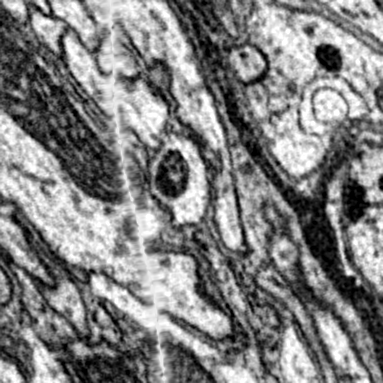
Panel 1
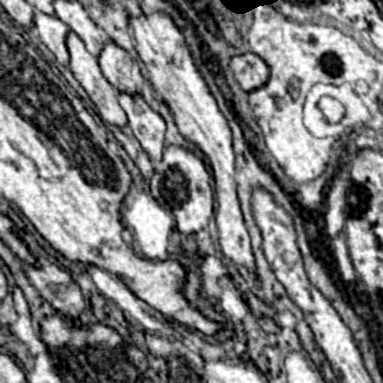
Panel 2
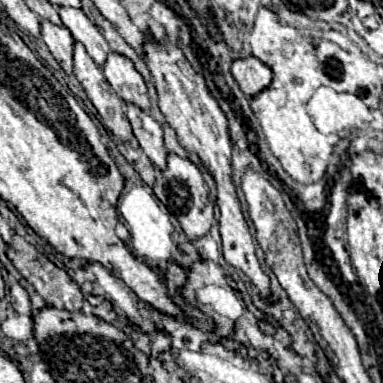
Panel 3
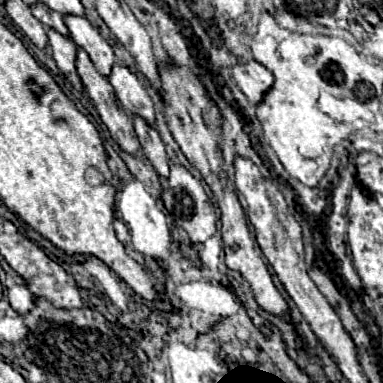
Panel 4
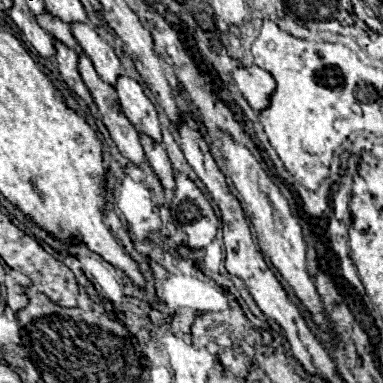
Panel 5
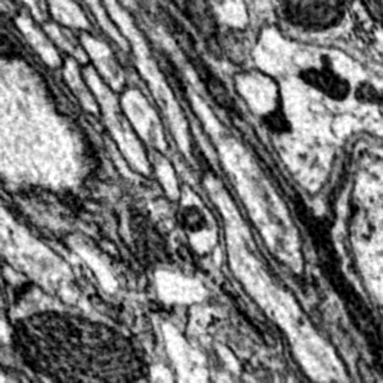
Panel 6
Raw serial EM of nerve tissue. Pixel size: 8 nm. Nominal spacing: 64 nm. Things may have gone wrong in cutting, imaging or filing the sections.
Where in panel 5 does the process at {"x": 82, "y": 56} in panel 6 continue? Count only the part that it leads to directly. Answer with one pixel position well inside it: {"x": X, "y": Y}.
{"x": 62, "y": 32}

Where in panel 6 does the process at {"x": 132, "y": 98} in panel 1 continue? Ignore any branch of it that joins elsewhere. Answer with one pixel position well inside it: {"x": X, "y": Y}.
{"x": 166, "y": 176}

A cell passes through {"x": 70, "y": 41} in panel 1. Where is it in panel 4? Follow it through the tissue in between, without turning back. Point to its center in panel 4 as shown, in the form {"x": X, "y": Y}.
{"x": 121, "y": 129}

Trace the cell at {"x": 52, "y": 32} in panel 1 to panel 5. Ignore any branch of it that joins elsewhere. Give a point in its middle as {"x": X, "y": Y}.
{"x": 68, "y": 63}

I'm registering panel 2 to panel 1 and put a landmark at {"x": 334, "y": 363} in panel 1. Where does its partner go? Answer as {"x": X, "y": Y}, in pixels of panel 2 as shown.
{"x": 335, "y": 367}

